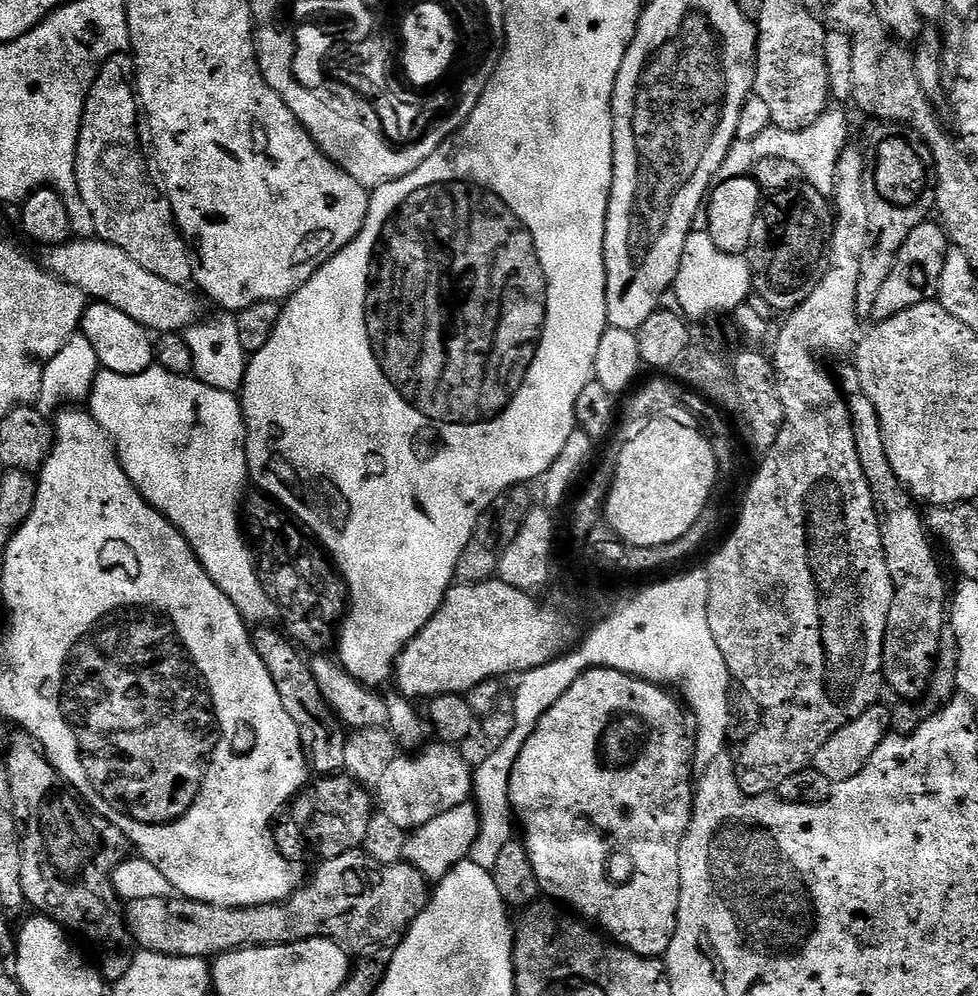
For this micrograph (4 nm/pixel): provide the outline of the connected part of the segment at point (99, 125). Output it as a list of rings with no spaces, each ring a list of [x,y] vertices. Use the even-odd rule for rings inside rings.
[[[117,54],[110,57],[100,67],[100,72],[96,75],[96,80],[92,83],[84,103],[76,151],[78,190],[82,194],[82,202],[86,202],[90,215],[94,218],[96,236],[99,239],[126,250],[126,254],[130,254],[130,258],[134,258],[138,266],[146,266],[146,270],[150,270],[152,274],[158,274],[158,278],[166,278],[166,282],[187,285],[192,280],[194,257],[188,247],[188,241],[185,240],[180,227],[176,224],[167,195],[150,171],[149,157],[148,160],[144,157],[144,148],[140,145],[140,136],[135,128],[136,116],[138,120],[134,60],[131,55]]]

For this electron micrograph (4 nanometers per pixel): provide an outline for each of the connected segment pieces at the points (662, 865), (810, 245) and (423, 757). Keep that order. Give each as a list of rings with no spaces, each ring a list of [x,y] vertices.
[[[591,668],[589,672],[578,678],[578,682],[574,682],[574,686],[570,686],[570,690],[566,690],[566,694],[562,694],[562,698],[558,698],[558,702],[554,702],[554,706],[550,706],[550,710],[546,710],[534,734],[526,738],[512,767],[508,791],[512,799],[515,819],[519,827],[520,824],[524,827],[522,843],[530,854],[530,862],[534,866],[534,874],[538,878],[541,889],[547,895],[549,892],[553,896],[549,896],[553,901],[561,905],[569,904],[564,906],[571,909],[573,913],[579,914],[585,921],[591,922],[621,948],[629,948],[634,954],[653,958],[663,957],[676,929],[676,911],[680,897],[680,847],[686,830],[690,826],[694,795],[692,771],[694,736],[690,731],[689,721],[684,721],[685,709],[681,701],[675,696],[676,701],[667,691],[671,692],[667,687],[653,684],[650,680],[639,680],[636,676],[628,676],[613,668]]]
[[[807,182],[797,183],[781,192],[773,192],[761,203],[758,218],[754,218],[754,230],[750,230],[750,246],[746,259],[752,268],[752,286],[757,297],[765,301],[772,310],[797,308],[810,294],[814,286],[822,282],[828,271],[828,245],[832,243],[834,208],[829,197],[818,194],[818,190]]]
[[[436,742],[436,745],[434,745],[433,748],[428,748],[428,749],[427,748],[428,747],[425,747],[423,750],[420,750],[420,751],[425,750],[425,752],[420,752],[417,754],[417,756],[404,756],[404,754],[397,755],[396,760],[394,762],[390,762],[390,766],[386,770],[386,774],[382,774],[382,782],[378,785],[378,808],[379,808],[379,811],[384,812],[386,814],[386,818],[391,818],[391,820],[394,821],[395,824],[397,824],[400,828],[405,829],[405,830],[415,830],[415,829],[421,828],[422,826],[426,826],[426,822],[430,822],[434,818],[438,818],[438,814],[446,814],[446,810],[454,810],[454,806],[462,806],[463,804],[469,803],[469,801],[471,801],[473,799],[472,777],[474,775],[474,768],[470,764],[468,764],[467,761],[465,761],[463,759],[463,757],[461,756],[461,753],[459,751],[457,751],[457,749],[455,747],[449,746],[443,742]]]

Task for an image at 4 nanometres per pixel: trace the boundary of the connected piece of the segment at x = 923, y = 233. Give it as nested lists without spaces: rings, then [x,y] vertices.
[[[925,222],[914,226],[914,230],[910,230],[910,238],[902,242],[902,250],[898,250],[898,258],[894,262],[894,270],[890,270],[890,278],[886,278],[882,290],[878,290],[871,319],[876,322],[889,320],[902,310],[910,310],[910,306],[936,300],[940,291],[942,266],[946,262],[949,247],[948,233],[939,223]]]

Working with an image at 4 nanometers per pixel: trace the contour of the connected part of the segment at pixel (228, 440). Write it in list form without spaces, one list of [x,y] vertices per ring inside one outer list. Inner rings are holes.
[[[153,366],[133,376],[101,371],[93,383],[91,402],[92,417],[111,436],[120,465],[136,489],[184,535],[214,586],[234,602],[249,625],[264,626],[275,621],[272,619],[278,616],[276,603],[256,573],[256,558],[242,531],[244,483],[247,485],[250,477],[241,397],[234,392],[214,390],[214,386],[206,386],[191,375],[175,376]]]

